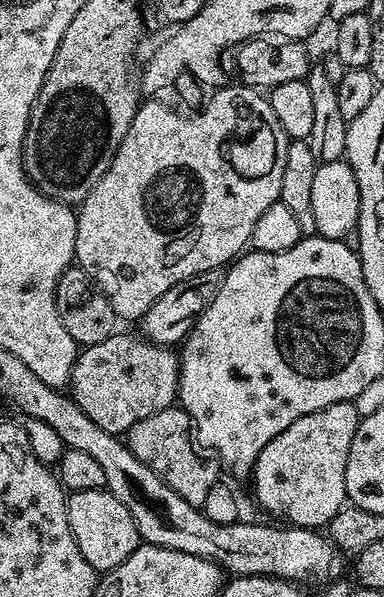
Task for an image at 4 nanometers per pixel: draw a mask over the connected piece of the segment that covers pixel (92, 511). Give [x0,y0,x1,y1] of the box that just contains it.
[67,488,141,574]

